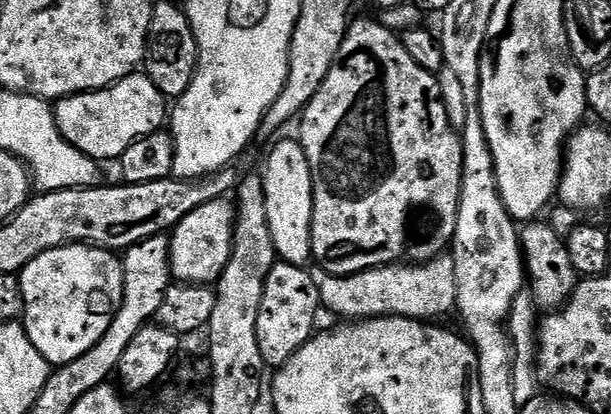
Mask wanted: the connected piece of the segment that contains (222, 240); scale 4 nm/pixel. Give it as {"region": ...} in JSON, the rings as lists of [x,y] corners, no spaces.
{"region":[[[217,198],[208,204],[200,204],[196,212],[188,212],[180,224],[176,224],[170,239],[170,273],[182,284],[214,284],[224,272],[232,252],[234,239],[233,201]]]}

